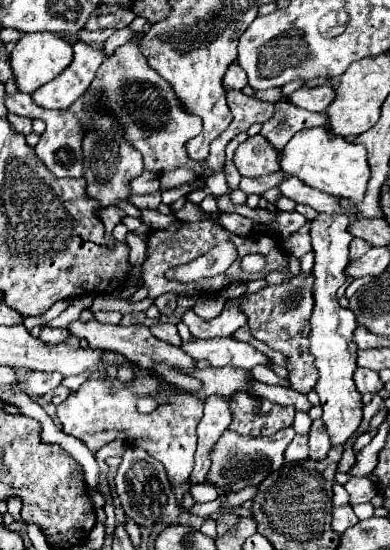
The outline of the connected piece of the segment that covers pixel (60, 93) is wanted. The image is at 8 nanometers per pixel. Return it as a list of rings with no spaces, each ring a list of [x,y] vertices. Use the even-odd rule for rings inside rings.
[[[76,42],[74,44],[74,60],[72,64],[54,80],[44,84],[40,90],[32,94],[34,102],[44,108],[58,108],[66,110],[70,104],[82,96],[90,82],[96,76],[98,66],[106,60],[104,48],[94,48],[92,44],[86,42]]]

